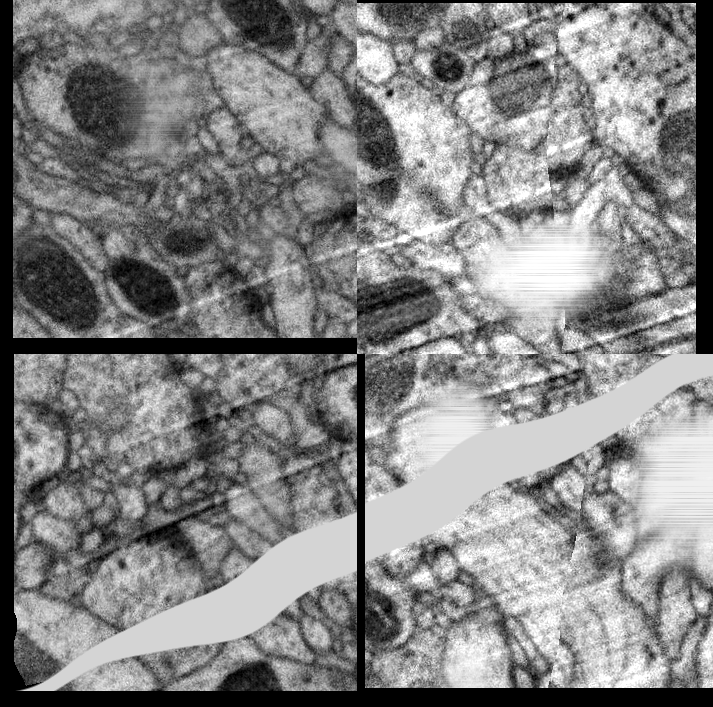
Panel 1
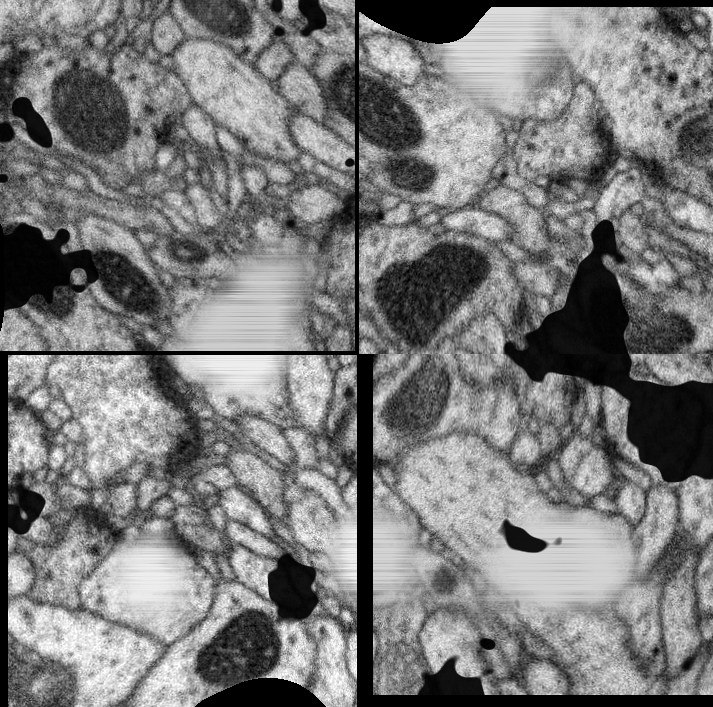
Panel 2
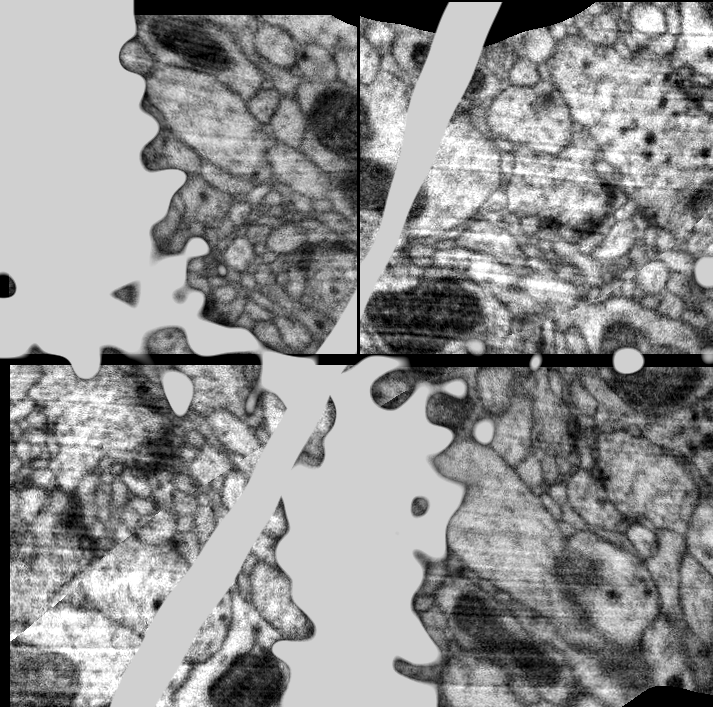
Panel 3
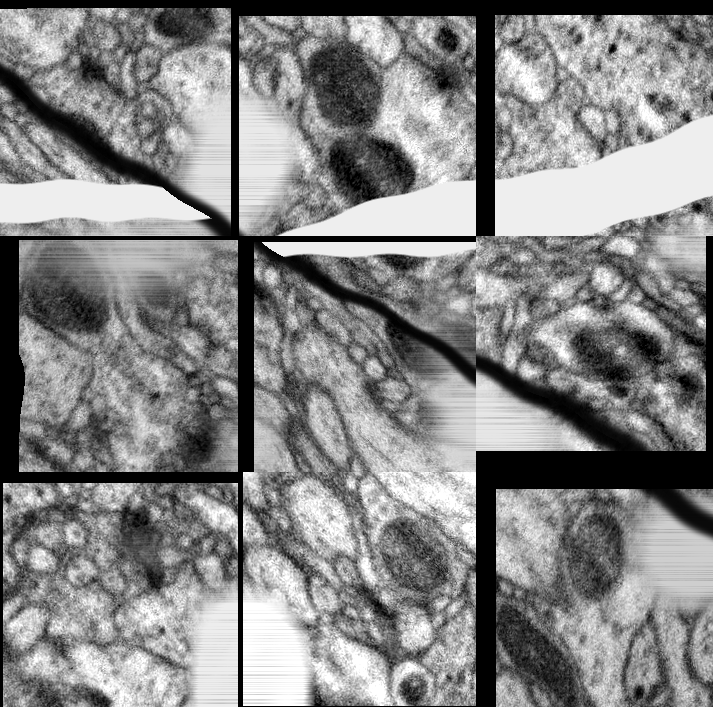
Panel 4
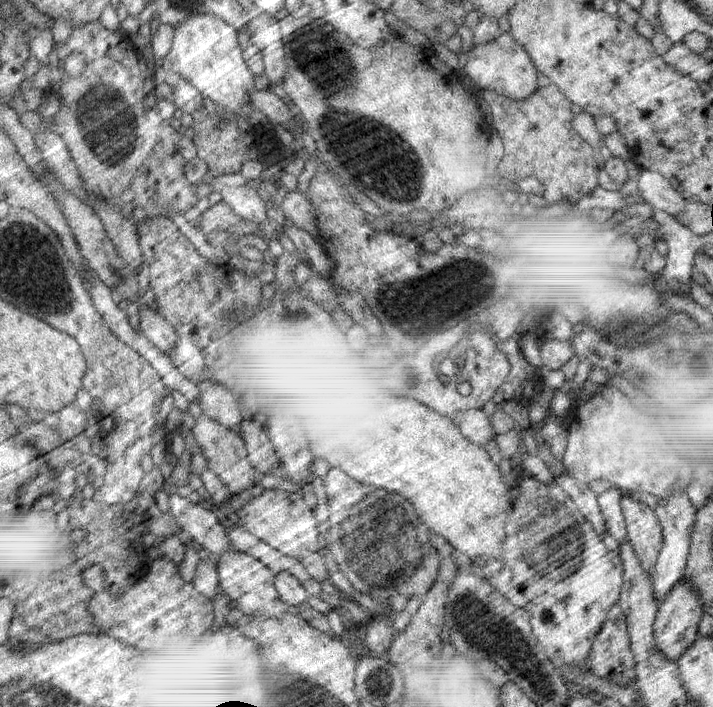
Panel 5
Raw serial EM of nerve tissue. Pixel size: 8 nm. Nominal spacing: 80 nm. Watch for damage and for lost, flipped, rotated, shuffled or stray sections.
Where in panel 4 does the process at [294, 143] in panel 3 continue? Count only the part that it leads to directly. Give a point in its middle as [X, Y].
[291, 89]

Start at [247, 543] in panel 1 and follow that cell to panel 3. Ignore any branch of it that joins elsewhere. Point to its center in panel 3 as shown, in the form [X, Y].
[267, 548]

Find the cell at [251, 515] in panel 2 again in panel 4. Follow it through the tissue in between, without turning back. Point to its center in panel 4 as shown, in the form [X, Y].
[249, 481]

